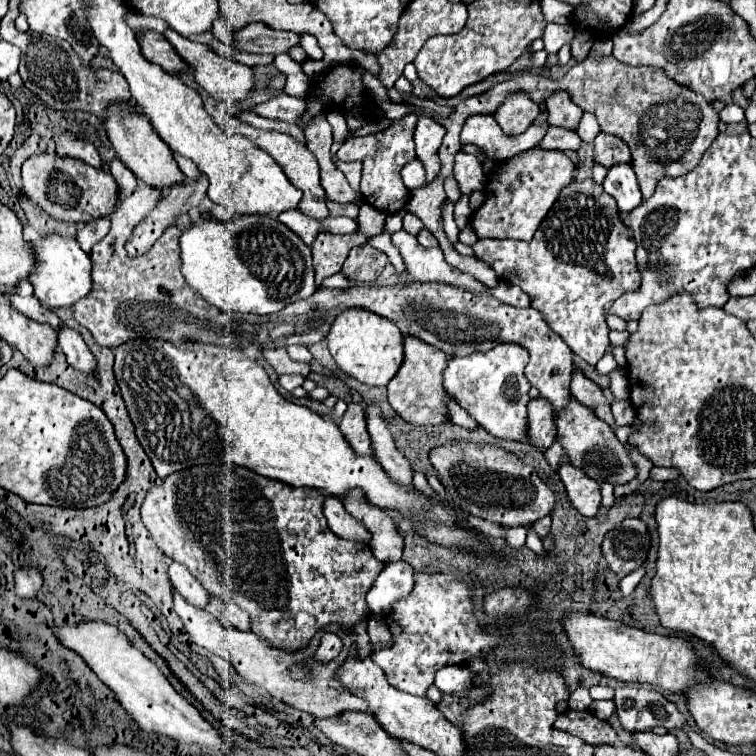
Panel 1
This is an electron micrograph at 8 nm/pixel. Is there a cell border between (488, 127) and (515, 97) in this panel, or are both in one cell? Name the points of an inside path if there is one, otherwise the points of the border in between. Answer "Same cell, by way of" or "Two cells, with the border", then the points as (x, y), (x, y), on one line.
Two cells, with the border (494, 115), (504, 134), (517, 136), (530, 127), (530, 124), (539, 116), (541, 110)

